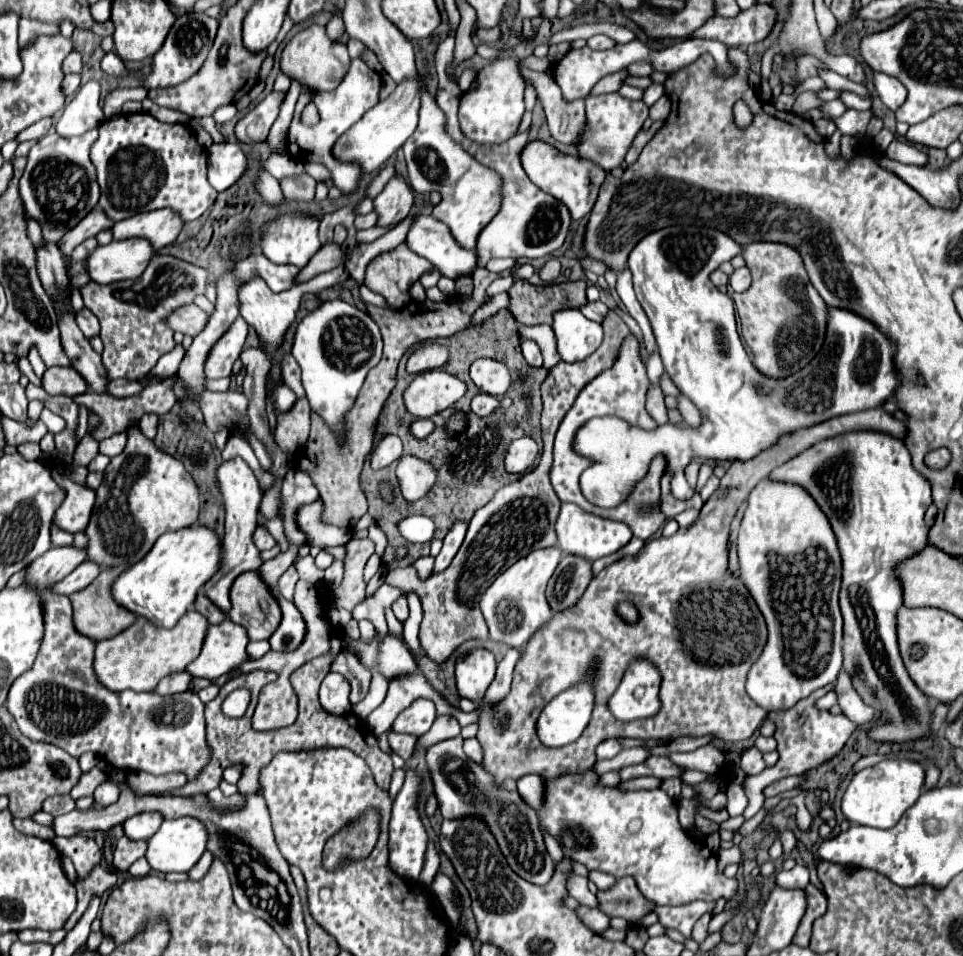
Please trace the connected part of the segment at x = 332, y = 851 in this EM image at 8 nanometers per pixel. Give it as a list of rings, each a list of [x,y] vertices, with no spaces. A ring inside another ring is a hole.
[[[376,808],[366,810],[366,814],[356,820],[350,828],[342,828],[326,842],[326,866],[336,868],[346,856],[362,858],[372,852],[380,832],[380,814]]]

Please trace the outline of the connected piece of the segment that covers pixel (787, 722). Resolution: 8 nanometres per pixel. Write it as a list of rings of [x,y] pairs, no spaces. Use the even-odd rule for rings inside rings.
[[[834,684],[830,686],[824,686],[820,690],[816,690],[814,694],[810,694],[810,698],[804,698],[802,702],[798,702],[794,708],[790,710],[784,710],[784,712],[770,712],[770,720],[776,724],[776,732],[774,732],[774,738],[778,742],[778,752],[780,752],[780,760],[776,762],[776,766],[772,768],[766,768],[764,772],[756,774],[756,776],[748,776],[746,782],[744,782],[744,790],[746,790],[746,796],[750,800],[748,808],[744,810],[744,818],[750,820],[764,804],[764,798],[760,798],[760,792],[762,788],[766,788],[768,784],[780,780],[780,778],[786,778],[786,776],[798,776],[798,774],[804,774],[806,770],[812,770],[816,766],[820,766],[822,762],[830,760],[832,756],[836,756],[842,746],[846,744],[846,740],[856,732],[860,730],[858,724],[850,722],[846,716],[834,716],[830,714],[828,710],[818,710],[816,708],[816,700],[822,698],[826,692],[830,692],[834,688]]]

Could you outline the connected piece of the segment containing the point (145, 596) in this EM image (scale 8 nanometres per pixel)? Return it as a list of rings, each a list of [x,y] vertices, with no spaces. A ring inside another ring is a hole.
[[[190,526],[186,530],[162,534],[152,550],[112,582],[112,598],[128,612],[150,620],[158,628],[172,628],[192,608],[202,584],[218,570],[220,542],[212,530]]]

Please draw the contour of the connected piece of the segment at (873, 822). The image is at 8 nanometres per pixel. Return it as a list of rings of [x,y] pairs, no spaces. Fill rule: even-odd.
[[[884,760],[876,766],[868,766],[854,774],[850,786],[842,798],[842,812],[850,822],[872,826],[872,828],[892,828],[900,816],[920,798],[924,788],[924,766],[914,760]]]

